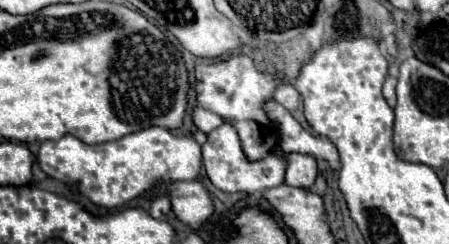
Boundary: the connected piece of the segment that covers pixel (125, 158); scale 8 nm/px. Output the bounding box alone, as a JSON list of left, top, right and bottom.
[38,126,202,208]

